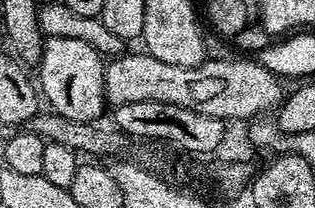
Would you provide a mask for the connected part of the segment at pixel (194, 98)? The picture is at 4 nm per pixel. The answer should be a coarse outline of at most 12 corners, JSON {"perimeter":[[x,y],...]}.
{"perimeter":[[125,52],[104,68],[109,107],[154,100],[255,119],[282,101],[257,60],[194,68]]}

